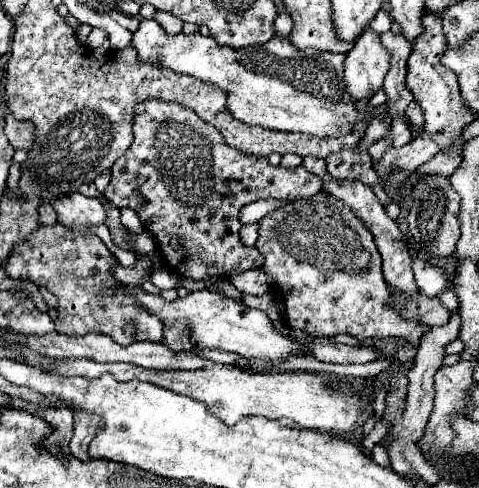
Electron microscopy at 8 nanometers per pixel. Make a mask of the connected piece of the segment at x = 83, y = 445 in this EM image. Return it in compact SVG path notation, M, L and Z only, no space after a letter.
M80 413L74 416L74 431L69 443L69 450L71 455L79 457L79 459L89 459L87 455L87 445L95 435L95 427L99 423L99 417L96 415L87 415L87 413Z

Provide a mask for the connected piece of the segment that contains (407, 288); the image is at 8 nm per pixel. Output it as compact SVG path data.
M331 179L331 181L323 181L323 187L335 195L337 199L341 199L343 203L347 203L357 215L359 219L369 227L369 231L373 233L375 237L375 245L383 257L383 275L385 275L385 281L391 289L401 289L401 293L419 293L417 285L415 285L415 279L413 279L413 269L411 269L411 255L407 251L407 243L405 243L405 235L399 231L397 223L393 219L387 217L385 213L385 207L377 201L373 189L361 181L353 181L353 179L347 179L347 181L337 181L337 179Z

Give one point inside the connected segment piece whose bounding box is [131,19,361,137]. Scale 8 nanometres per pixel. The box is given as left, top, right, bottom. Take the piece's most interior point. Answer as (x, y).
(276, 86)

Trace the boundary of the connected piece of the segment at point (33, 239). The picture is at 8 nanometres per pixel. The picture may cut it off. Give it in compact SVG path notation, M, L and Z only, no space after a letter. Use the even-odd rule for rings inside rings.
M41 225L25 243L15 245L5 263L5 271L11 277L31 281L35 285L47 287L59 299L59 317L55 321L55 331L65 335L87 335L103 333L113 337L117 343L133 341L161 341L163 329L155 329L155 317L141 311L139 305L123 291L115 291L115 279L109 275L111 265L117 263L99 237L93 234L71 231L63 225ZM107 291L107 297L97 297L97 293ZM125 323L137 327L135 337L123 333Z

